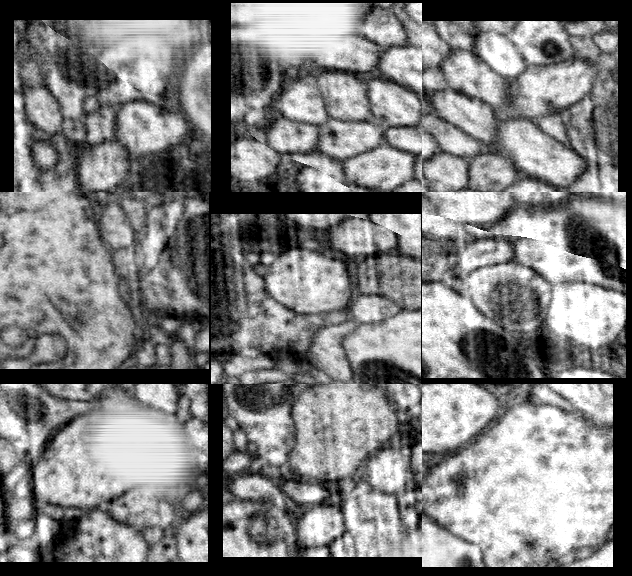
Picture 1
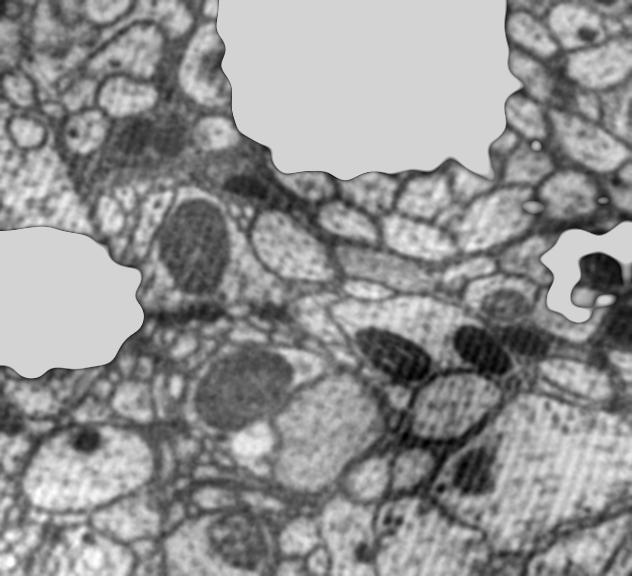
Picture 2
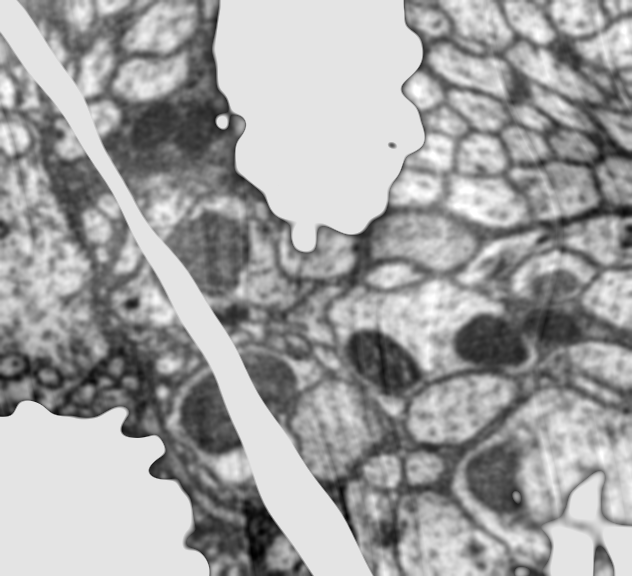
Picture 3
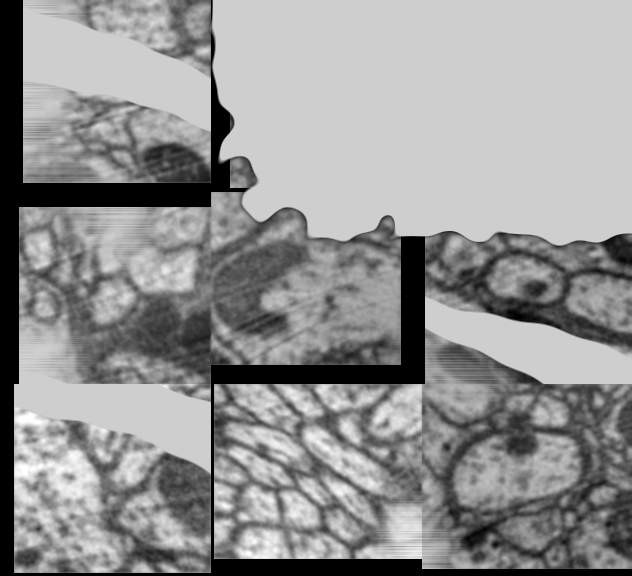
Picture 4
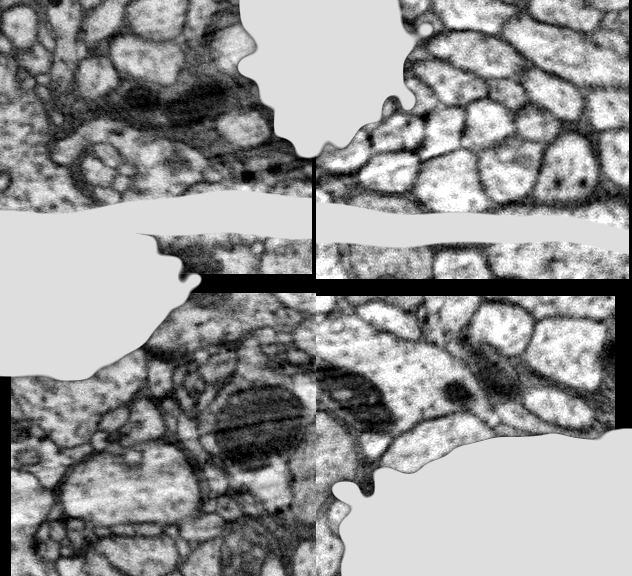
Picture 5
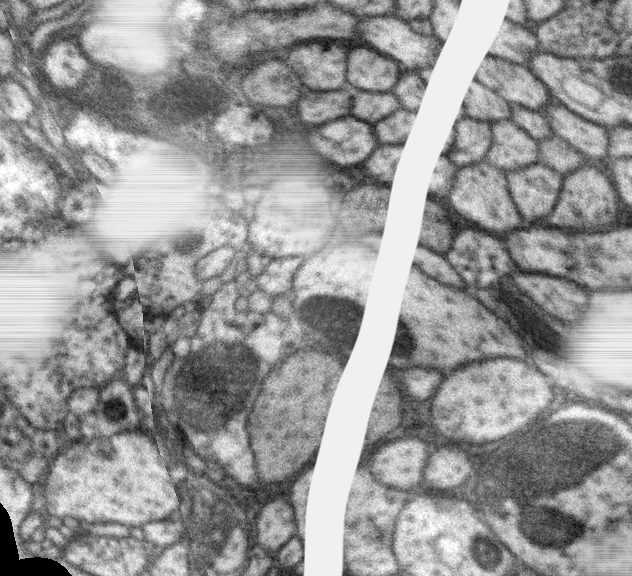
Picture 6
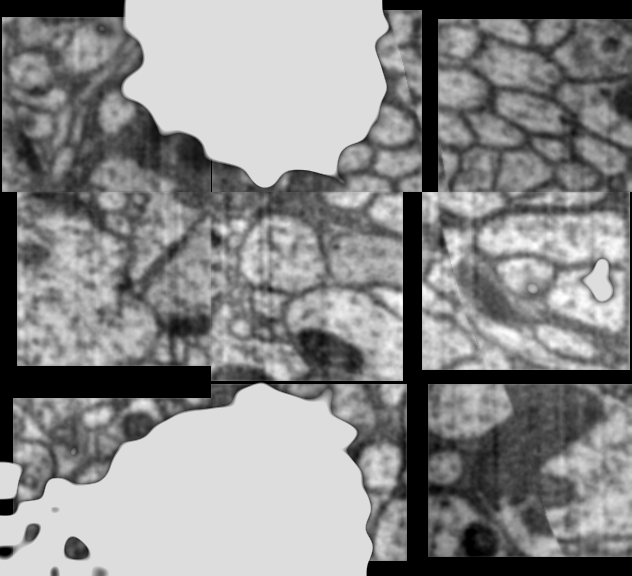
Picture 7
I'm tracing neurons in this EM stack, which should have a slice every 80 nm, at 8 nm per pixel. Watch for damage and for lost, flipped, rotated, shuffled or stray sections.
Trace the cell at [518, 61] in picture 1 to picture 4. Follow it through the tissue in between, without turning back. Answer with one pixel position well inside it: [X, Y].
[300, 397]

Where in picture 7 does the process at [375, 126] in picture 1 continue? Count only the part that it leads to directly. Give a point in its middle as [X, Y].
[393, 163]

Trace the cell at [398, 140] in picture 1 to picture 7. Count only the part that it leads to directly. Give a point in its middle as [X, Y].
[450, 129]

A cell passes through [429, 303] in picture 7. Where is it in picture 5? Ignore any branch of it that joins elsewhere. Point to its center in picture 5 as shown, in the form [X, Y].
[406, 326]

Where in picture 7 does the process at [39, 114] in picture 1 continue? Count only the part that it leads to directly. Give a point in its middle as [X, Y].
[32, 70]

